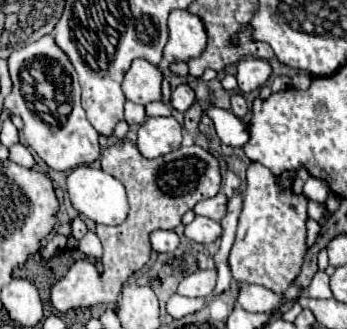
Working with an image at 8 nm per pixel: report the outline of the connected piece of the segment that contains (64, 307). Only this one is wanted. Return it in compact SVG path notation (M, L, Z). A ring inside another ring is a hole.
M121 140L103 152L101 168L123 182L129 196L129 216L121 226L95 226L95 232L103 242L103 274L97 274L97 268L89 260L77 260L69 268L67 276L51 288L51 304L59 312L117 302L121 286L149 262L149 234L157 228L177 228L187 210L205 198L213 198L221 188L217 156L197 144L181 146L157 160L149 160L141 156L133 142Z

